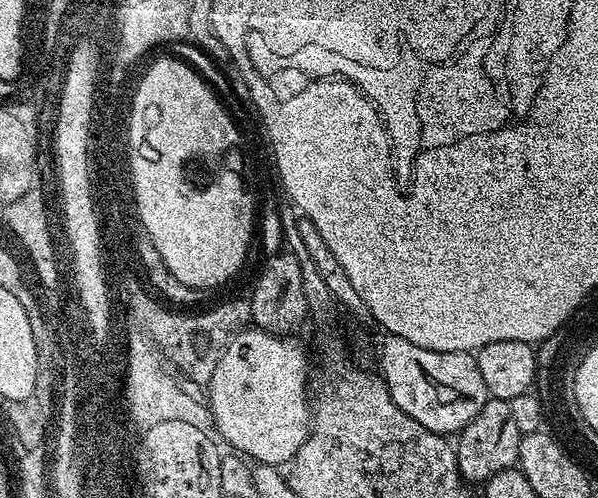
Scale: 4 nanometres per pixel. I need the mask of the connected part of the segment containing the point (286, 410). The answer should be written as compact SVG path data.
M257 328L244 329L223 348L208 383L208 407L213 429L218 429L217 437L226 441L231 451L264 466L285 467L310 434L312 402L308 397L308 375L312 362L306 359L306 350L296 339Z

